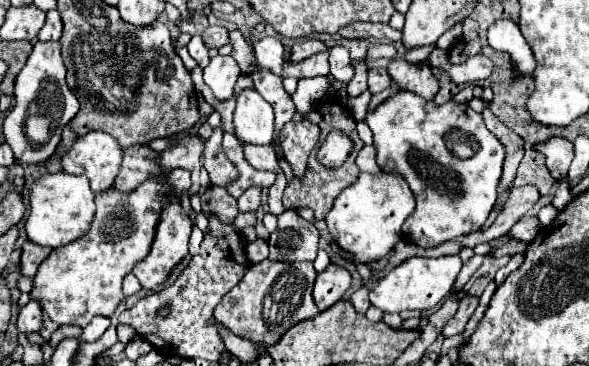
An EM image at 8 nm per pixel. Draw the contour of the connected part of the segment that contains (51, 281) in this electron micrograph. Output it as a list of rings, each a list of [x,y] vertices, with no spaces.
[[[175,169],[167,175],[167,185],[161,185],[157,181],[145,181],[135,193],[119,193],[117,189],[97,193],[97,213],[95,221],[87,235],[79,237],[79,241],[73,241],[71,245],[63,245],[55,249],[43,265],[39,265],[39,271],[35,275],[35,285],[31,289],[31,297],[41,301],[41,307],[47,311],[49,319],[57,325],[77,325],[87,327],[95,315],[111,317],[115,307],[123,301],[121,281],[127,273],[131,273],[135,261],[141,261],[149,249],[155,235],[155,221],[159,221],[159,209],[163,209],[163,193],[167,189],[175,189],[177,195],[181,195],[183,189],[191,187],[191,173],[185,169]]]

